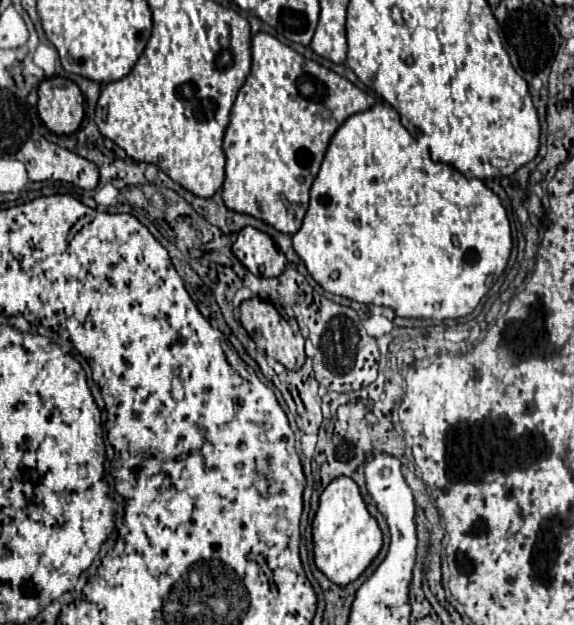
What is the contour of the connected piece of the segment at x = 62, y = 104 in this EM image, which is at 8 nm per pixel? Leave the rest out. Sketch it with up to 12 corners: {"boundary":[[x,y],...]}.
{"boundary":[[64,77],[38,87],[38,115],[72,135],[84,119],[82,91]]}

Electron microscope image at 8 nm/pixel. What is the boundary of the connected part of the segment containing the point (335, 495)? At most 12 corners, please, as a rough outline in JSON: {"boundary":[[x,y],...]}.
{"boundary":[[350,477],[320,495],[314,563],[338,587],[382,549]]}

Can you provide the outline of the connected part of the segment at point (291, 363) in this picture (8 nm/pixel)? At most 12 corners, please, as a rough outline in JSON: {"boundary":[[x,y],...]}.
{"boundary":[[268,301],[240,305],[240,323],[288,371],[304,361],[296,319]]}

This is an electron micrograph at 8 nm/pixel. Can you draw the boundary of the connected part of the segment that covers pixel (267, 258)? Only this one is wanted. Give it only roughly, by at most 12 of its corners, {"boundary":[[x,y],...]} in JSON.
{"boundary":[[254,227],[232,251],[256,277],[278,277],[286,257]]}

